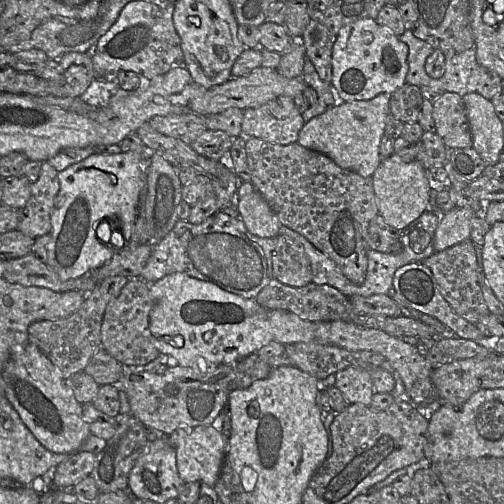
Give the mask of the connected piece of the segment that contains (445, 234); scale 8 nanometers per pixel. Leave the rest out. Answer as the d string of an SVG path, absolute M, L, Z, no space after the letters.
M455 207L445 213L435 231L434 251L442 251L469 239L471 220L476 215L470 207Z

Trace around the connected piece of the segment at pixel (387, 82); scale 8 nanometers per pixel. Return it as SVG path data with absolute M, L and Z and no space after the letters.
M372 18L343 26L332 49L332 80L340 100L370 100L382 93L392 94L406 83L408 46L389 28Z

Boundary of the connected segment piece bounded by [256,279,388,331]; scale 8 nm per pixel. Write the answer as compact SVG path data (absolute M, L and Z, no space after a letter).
M273 279L256 297L259 305L266 309L283 310L296 314L300 318L313 322L344 321L358 327L373 328L383 331L383 325L388 318L383 315L366 315L357 312L349 302L349 299L336 288L313 282L304 287L291 287Z

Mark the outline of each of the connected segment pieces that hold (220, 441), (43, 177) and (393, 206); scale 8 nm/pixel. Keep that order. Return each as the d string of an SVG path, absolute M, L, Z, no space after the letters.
M212 424L180 429L167 436L176 451L178 473L183 483L203 482L214 487L227 454L228 438Z
M42 162L40 176L31 184L31 195L20 209L17 230L33 239L51 232L51 215L60 189L58 174L48 162Z
M393 154L381 161L371 179L377 200L378 215L397 230L405 229L428 209L431 189L429 173L427 174L426 169L416 159L406 162Z

